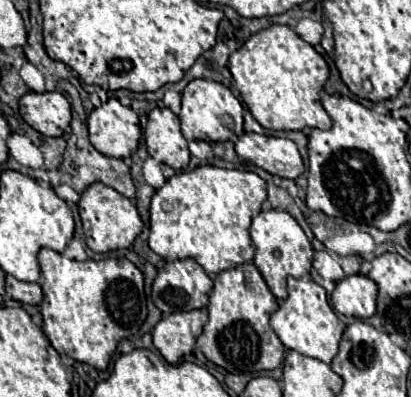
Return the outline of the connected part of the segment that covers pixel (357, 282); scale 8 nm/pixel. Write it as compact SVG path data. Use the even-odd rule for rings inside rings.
M354 274L336 282L330 300L340 314L370 318L376 312L376 294L378 286L374 280L362 274Z

